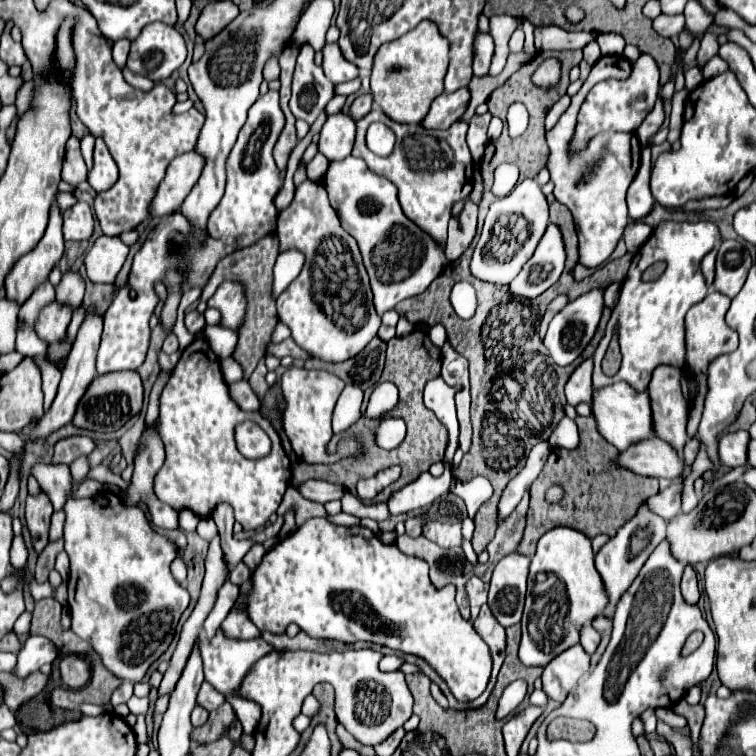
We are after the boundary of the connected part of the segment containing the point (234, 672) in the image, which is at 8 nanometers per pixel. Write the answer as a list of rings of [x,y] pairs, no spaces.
[[[221,630],[217,632],[213,642],[201,640],[201,658],[203,658],[203,666],[205,666],[205,680],[209,684],[213,684],[213,688],[219,690],[223,696],[227,696],[227,702],[233,706],[239,722],[243,724],[245,734],[253,734],[253,728],[257,726],[257,720],[261,716],[261,708],[259,708],[257,702],[243,698],[239,694],[239,688],[241,688],[247,672],[253,668],[253,664],[271,650],[273,648],[263,638],[257,638],[257,640],[227,640]]]

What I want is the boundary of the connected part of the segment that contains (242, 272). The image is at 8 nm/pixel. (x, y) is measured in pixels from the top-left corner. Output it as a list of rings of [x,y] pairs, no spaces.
[[[267,234],[261,240],[257,240],[255,244],[237,250],[229,256],[225,256],[221,260],[221,264],[217,264],[209,284],[203,288],[203,300],[209,300],[215,292],[215,288],[223,282],[223,280],[241,280],[245,284],[245,292],[247,292],[247,316],[245,316],[245,324],[241,326],[239,332],[239,344],[237,350],[233,354],[233,358],[243,366],[245,370],[245,380],[251,376],[251,372],[255,370],[257,362],[261,358],[265,358],[265,348],[271,342],[271,334],[279,322],[277,316],[277,308],[275,308],[275,296],[273,296],[273,266],[275,260],[279,256],[279,238],[275,234]]]

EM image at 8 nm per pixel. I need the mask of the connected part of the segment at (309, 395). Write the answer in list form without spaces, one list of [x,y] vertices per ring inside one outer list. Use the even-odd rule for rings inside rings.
[[[291,366],[287,372],[284,372],[280,380],[283,398],[285,398],[282,424],[293,451],[299,459],[309,464],[335,463],[335,456],[327,454],[325,446],[333,436],[333,428],[331,428],[333,410],[339,394],[345,388],[345,382],[327,370],[305,370],[295,366]]]

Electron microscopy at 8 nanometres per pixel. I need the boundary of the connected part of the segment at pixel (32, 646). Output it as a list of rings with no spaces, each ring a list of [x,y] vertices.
[[[29,636],[17,656],[15,676],[27,678],[31,672],[37,672],[43,664],[51,664],[55,658],[57,648],[45,636]]]

